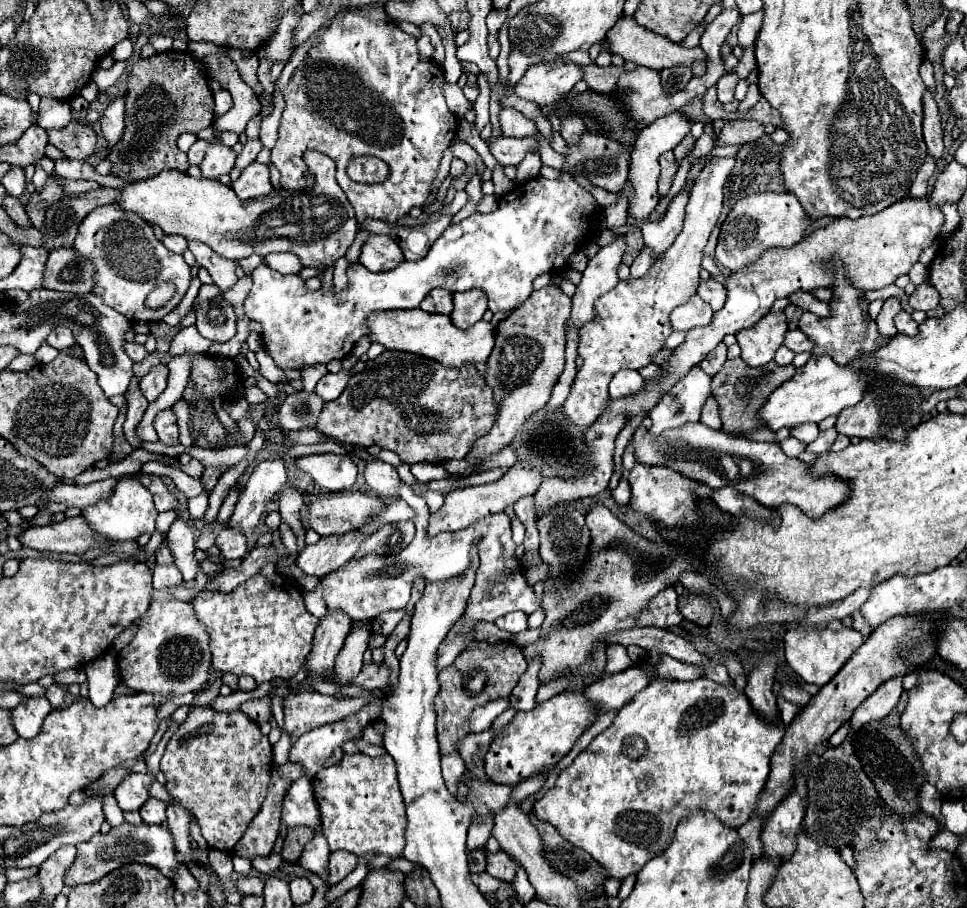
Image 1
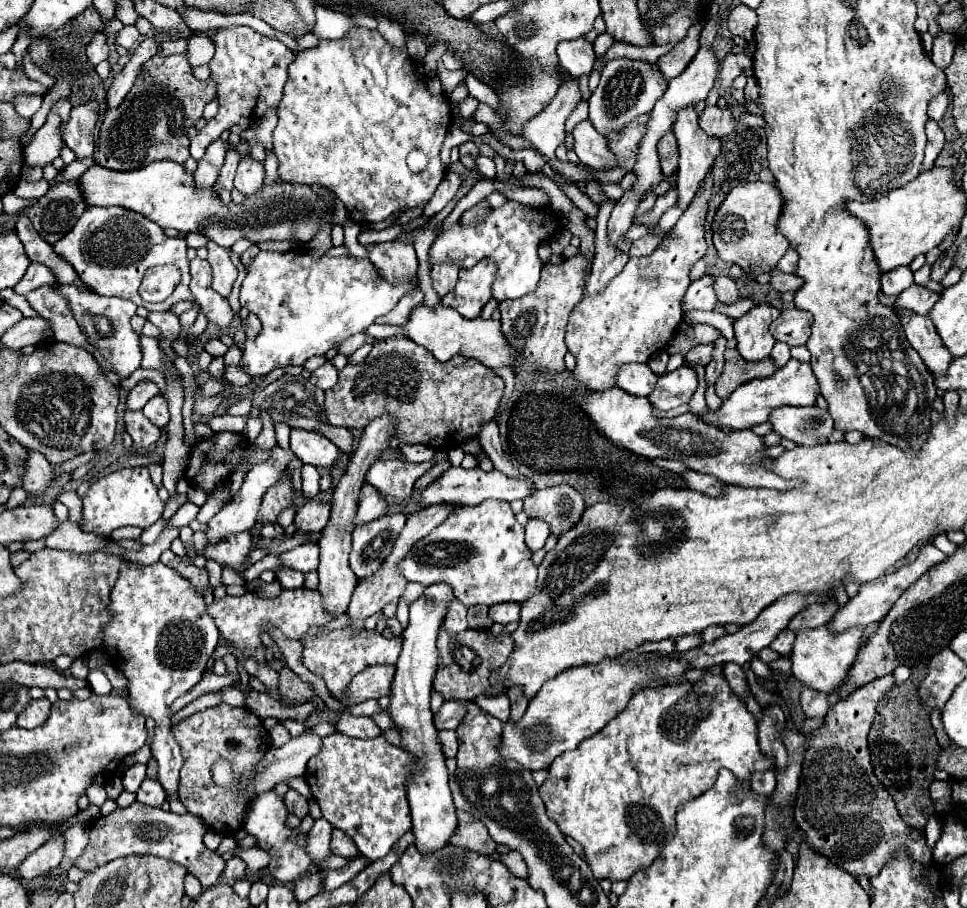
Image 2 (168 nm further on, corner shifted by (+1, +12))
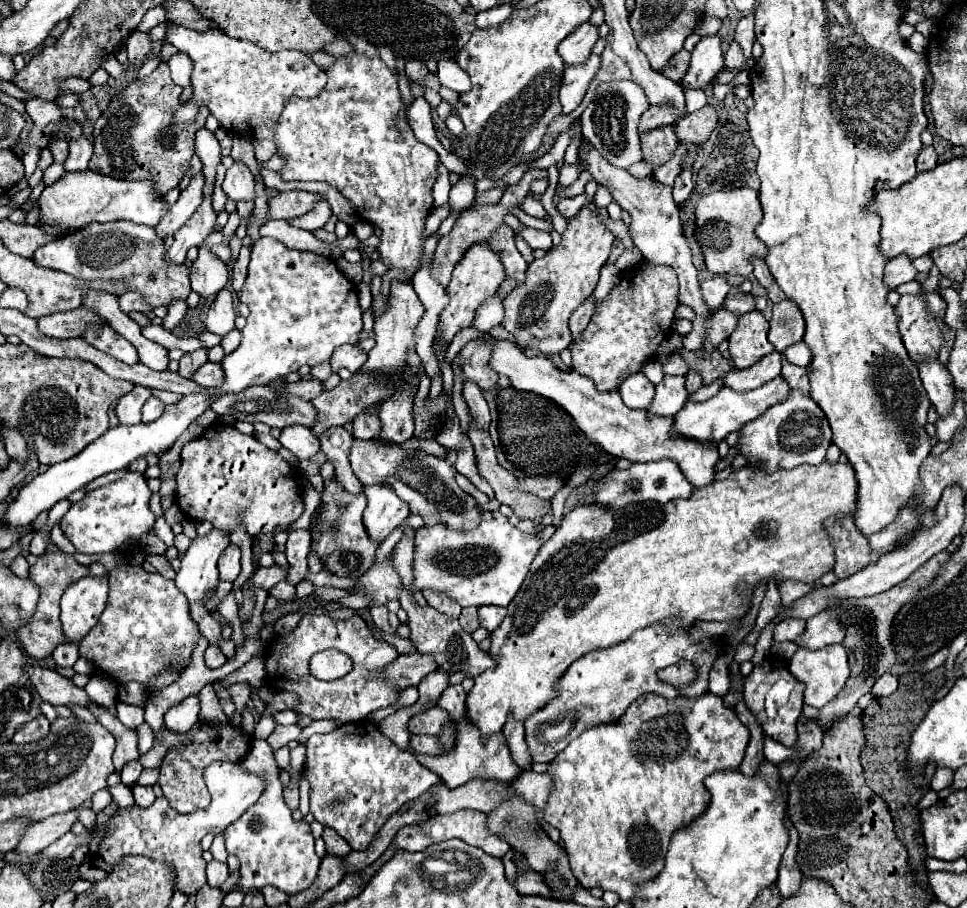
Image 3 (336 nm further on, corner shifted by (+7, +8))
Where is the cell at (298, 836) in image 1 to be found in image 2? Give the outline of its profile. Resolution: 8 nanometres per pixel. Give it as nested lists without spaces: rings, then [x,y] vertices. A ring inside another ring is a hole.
[[[289,789],[283,799],[285,799],[285,807],[287,807],[287,811],[289,811],[291,815],[297,815],[299,819],[305,819],[305,817],[307,817],[309,809],[307,809],[307,799],[305,799],[303,795],[299,795],[297,791]]]

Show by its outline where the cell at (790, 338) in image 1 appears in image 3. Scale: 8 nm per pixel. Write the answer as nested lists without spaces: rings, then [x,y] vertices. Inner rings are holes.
[[[783,299],[773,305],[769,341],[775,345],[777,351],[785,351],[789,345],[803,339],[805,333],[805,319],[801,309],[791,301]]]

